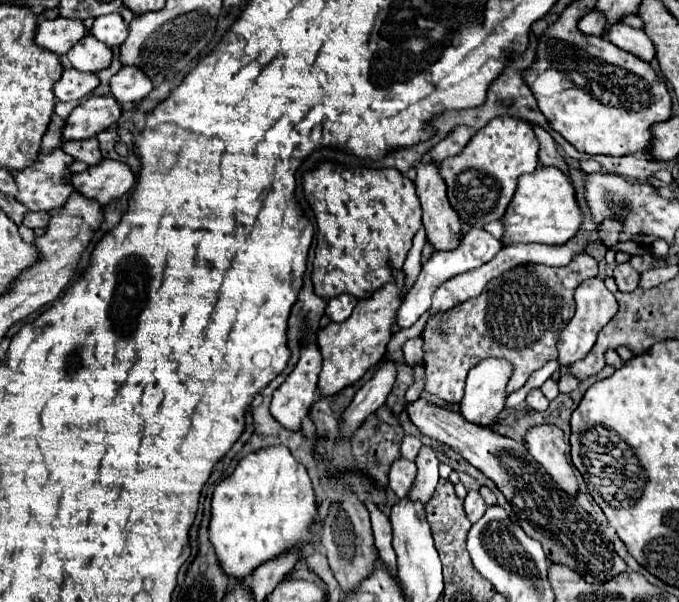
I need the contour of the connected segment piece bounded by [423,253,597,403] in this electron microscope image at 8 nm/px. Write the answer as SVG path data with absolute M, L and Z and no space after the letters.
M581 253L577 255L569 265L565 267L543 267L543 265L525 265L525 267L515 267L507 271L505 275L493 279L479 297L469 299L457 307L453 307L449 313L443 313L441 317L431 317L429 323L423 329L425 337L425 391L431 395L447 401L447 403L459 403L463 397L465 389L465 377L471 367L475 367L483 359L505 359L513 365L513 375L507 383L507 395L513 391L521 389L531 373L541 369L547 361L557 359L557 339L561 329L571 321L575 301L573 301L573 291L575 287L597 275L597 261Z

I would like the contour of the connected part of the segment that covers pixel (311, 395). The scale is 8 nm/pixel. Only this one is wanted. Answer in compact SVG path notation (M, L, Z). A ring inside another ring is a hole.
M305 323L303 325L303 335L301 335L301 357L295 365L295 369L289 373L289 377L285 379L285 383L273 393L273 401L271 401L271 415L285 427L285 429L299 429L301 427L301 419L309 413L311 405L315 403L315 391L317 391L317 381L319 381L319 373L321 373L321 365L323 365L323 357L319 353L319 345L315 339L315 333L311 331L311 327Z

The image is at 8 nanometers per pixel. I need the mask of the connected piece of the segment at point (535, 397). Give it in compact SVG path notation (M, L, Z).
M533 389L529 395L527 395L527 407L529 411L533 413L543 413L547 407L549 407L549 401L543 397L543 393L539 389Z

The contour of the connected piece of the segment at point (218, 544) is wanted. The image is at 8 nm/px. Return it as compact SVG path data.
M273 445L269 449L259 449L243 457L237 463L235 471L215 487L211 499L209 539L223 565L223 571L229 577L243 579L263 561L281 555L285 549L293 545L305 543L309 537L309 523L313 519L313 513L315 513L315 493L305 465L293 457L289 447Z

